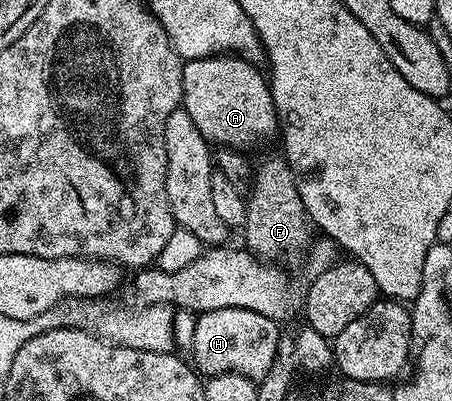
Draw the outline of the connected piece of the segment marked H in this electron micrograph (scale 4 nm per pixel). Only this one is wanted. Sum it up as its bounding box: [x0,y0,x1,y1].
[192,307,278,381]

